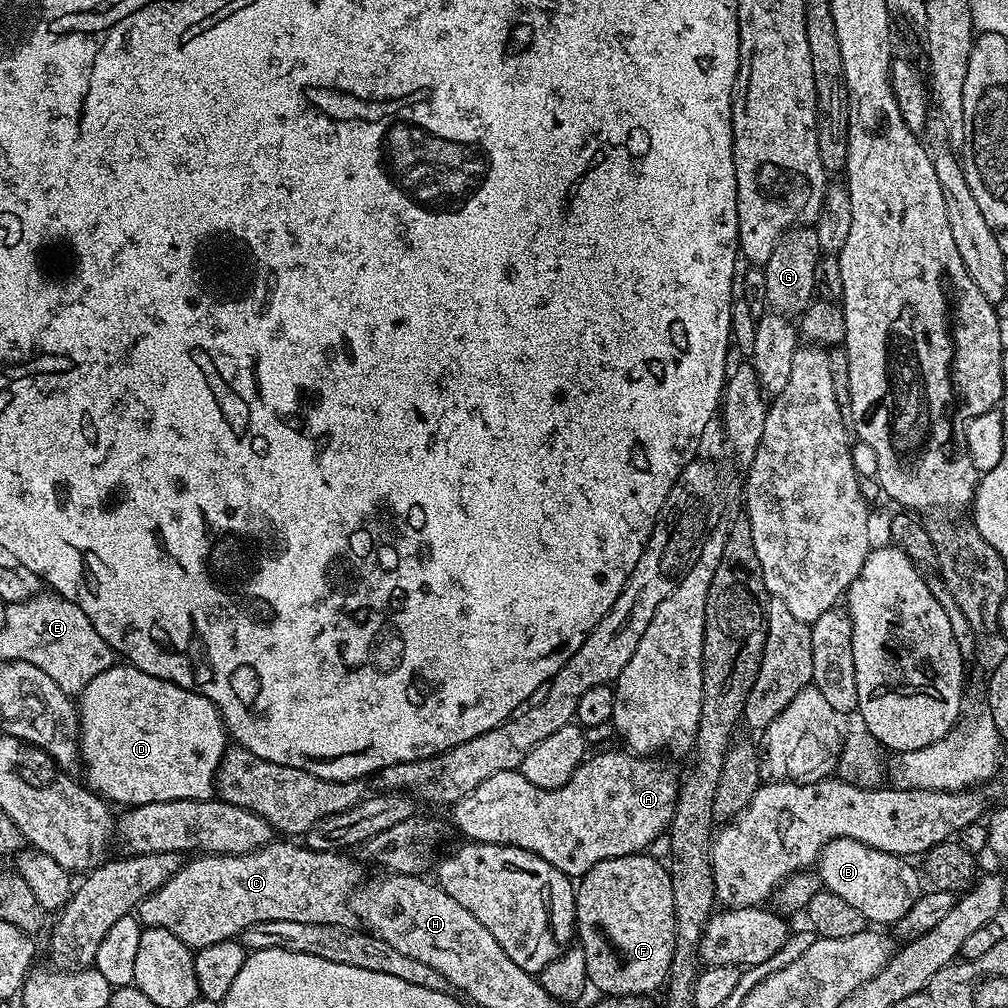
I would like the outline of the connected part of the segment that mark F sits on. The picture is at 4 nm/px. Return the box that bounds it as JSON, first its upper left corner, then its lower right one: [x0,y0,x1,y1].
[575,854,676,996]

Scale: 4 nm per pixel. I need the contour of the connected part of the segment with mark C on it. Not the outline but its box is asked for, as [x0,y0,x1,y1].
[138,842,361,950]

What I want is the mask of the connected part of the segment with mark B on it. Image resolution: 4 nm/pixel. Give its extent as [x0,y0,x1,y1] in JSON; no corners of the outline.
[816,838,922,926]

